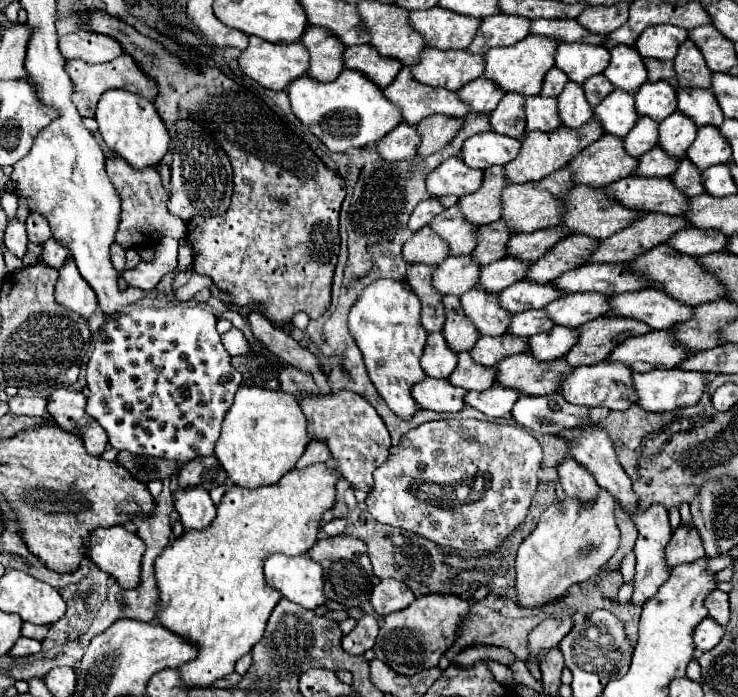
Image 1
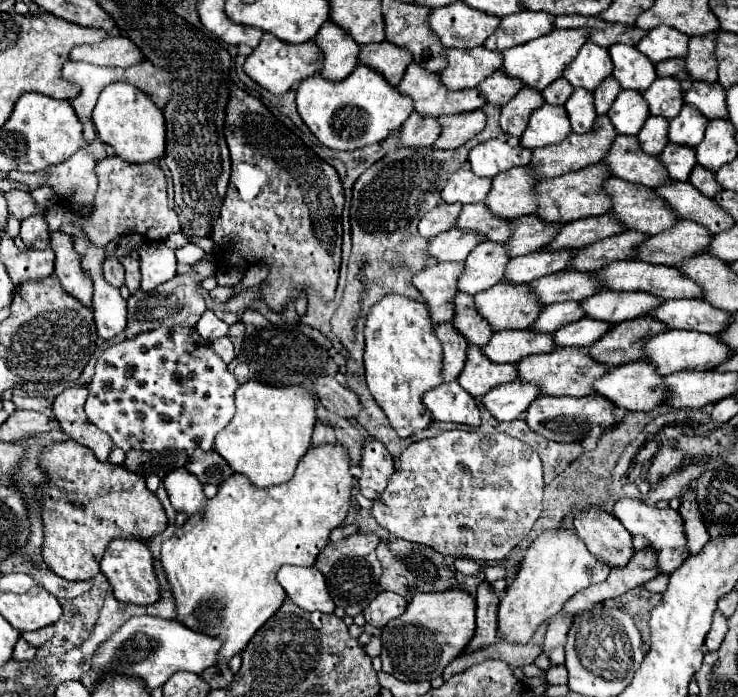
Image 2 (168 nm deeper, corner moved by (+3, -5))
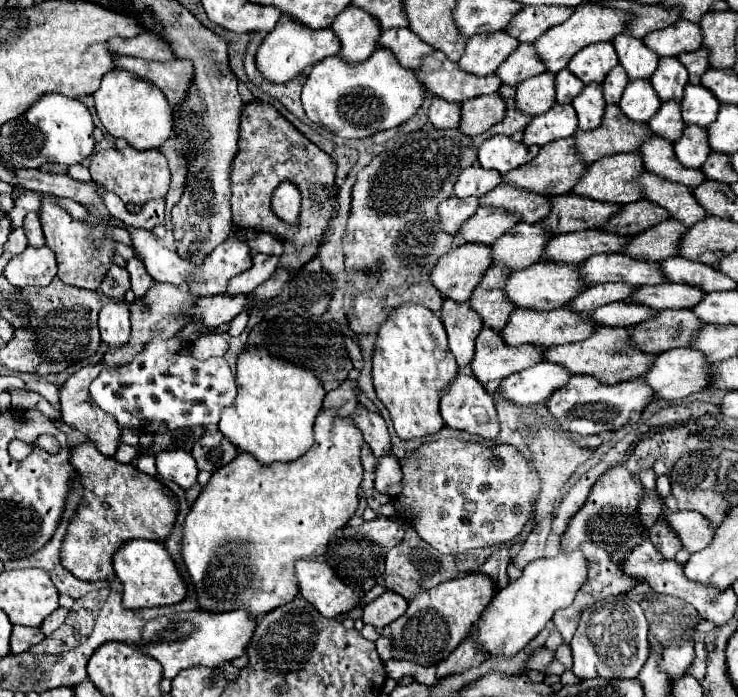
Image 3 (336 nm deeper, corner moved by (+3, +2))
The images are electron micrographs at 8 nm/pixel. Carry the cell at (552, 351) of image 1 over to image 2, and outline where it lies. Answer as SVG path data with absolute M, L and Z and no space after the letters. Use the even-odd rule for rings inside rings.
M583 317L557 329L553 333L553 339L559 347L587 347L593 345L599 337L603 337L607 329L611 329L611 325L607 325L605 321L591 321L591 317Z

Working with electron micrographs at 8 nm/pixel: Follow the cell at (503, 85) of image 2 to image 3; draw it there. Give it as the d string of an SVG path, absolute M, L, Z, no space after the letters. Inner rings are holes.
M519 44L519 48L497 68L495 76L507 86L517 86L525 78L537 76L541 72L543 64L539 62L539 58L535 58L531 44Z

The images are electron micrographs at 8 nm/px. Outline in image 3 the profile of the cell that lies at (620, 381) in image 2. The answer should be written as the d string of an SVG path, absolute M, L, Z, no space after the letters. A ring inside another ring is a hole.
M673 348L663 354L657 354L653 364L649 366L647 374L641 376L645 384L653 390L653 396L659 400L681 400L693 392L699 392L707 386L703 386L703 370L707 370L707 362L703 362L701 354L695 354L691 348Z

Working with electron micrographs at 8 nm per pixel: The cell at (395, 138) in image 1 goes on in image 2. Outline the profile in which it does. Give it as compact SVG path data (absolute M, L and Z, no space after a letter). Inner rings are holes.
M411 113L401 129L401 143L407 147L425 147L433 145L439 137L439 121L433 117L423 117L419 113Z

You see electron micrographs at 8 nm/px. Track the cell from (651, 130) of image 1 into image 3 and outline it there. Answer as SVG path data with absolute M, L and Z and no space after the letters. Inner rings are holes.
M663 102L661 108L655 112L655 116L647 122L651 132L659 138L667 138L669 142L675 142L679 134L683 132L683 118L679 114L677 102Z

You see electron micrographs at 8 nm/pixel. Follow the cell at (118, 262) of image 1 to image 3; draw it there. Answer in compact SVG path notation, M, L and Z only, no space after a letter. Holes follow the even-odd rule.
M113 264L113 266L109 268L109 272L107 272L107 276L103 278L99 290L101 290L103 294L119 300L119 298L125 296L125 292L127 292L129 288L131 288L131 286L129 286L129 272L127 272L125 268Z

